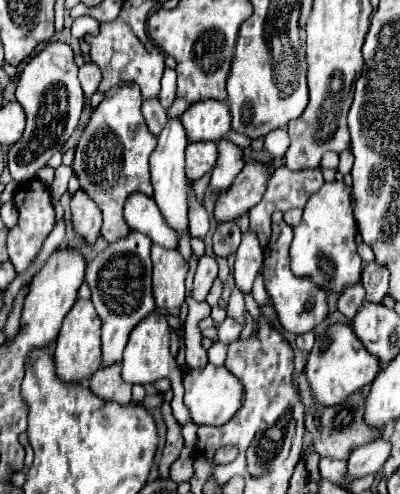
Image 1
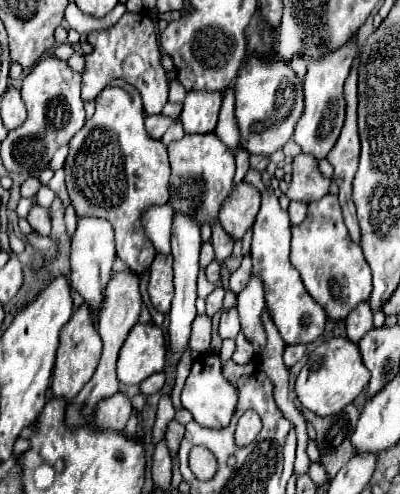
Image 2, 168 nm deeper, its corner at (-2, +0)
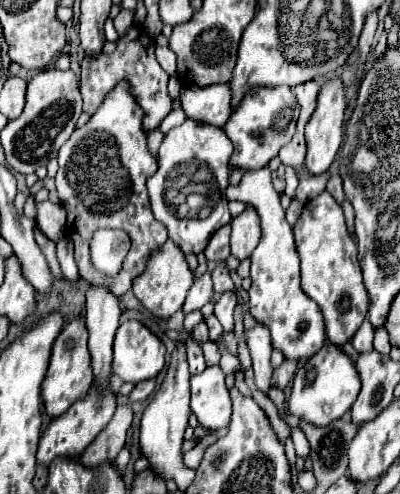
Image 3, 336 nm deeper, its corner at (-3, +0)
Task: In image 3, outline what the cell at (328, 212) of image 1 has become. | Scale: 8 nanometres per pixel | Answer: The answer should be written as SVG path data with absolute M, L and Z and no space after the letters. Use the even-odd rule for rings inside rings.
M328 192L306 202L298 222L294 224L294 240L302 268L302 290L322 310L328 340L340 346L354 336L366 318L368 292L362 282L356 242L348 232L340 204Z

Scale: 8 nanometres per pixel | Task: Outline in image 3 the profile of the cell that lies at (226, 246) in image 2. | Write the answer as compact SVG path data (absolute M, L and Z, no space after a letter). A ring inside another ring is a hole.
M226 224L226 226L222 226L222 228L218 228L214 232L214 236L210 238L210 242L208 242L206 250L204 250L208 262L220 264L220 262L224 262L230 256L230 242L228 242L228 238L230 238L230 224Z

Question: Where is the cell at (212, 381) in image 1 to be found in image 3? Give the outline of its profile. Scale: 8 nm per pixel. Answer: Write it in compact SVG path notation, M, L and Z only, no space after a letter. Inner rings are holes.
M208 366L202 374L192 376L190 388L190 408L196 414L200 426L208 430L226 428L232 414L232 402L220 366Z

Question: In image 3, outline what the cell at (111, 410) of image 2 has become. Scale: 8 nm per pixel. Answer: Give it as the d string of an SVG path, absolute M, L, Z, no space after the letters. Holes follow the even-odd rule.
M120 404L108 426L82 452L80 462L84 466L98 466L102 462L112 462L126 442L126 432L130 424L132 424L132 408L130 404Z

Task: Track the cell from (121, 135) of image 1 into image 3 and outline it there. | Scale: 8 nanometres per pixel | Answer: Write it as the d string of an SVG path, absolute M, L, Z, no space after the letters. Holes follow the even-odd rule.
M122 80L102 102L98 112L82 126L76 128L70 140L58 152L58 174L56 188L62 206L68 212L66 234L76 246L74 260L82 282L102 284L102 276L90 266L88 258L88 240L98 228L120 228L130 240L132 248L122 264L122 270L110 288L116 296L132 290L134 278L146 270L150 254L154 248L160 248L166 242L166 226L154 218L150 212L150 200L146 192L146 178L152 176L158 168L158 160L150 154L146 146L146 132L142 128L142 108L134 96L130 96L130 86Z

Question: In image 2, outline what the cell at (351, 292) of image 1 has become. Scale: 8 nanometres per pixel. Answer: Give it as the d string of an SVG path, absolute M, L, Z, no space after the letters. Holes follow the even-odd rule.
M359 304L351 314L349 318L345 320L347 324L347 338L353 342L353 344L359 344L359 340L373 328L373 312L369 308L369 304Z

